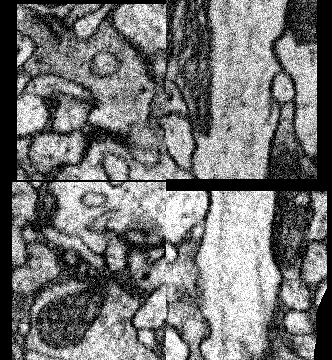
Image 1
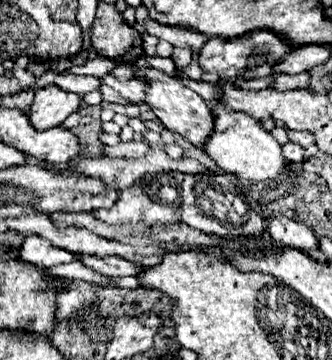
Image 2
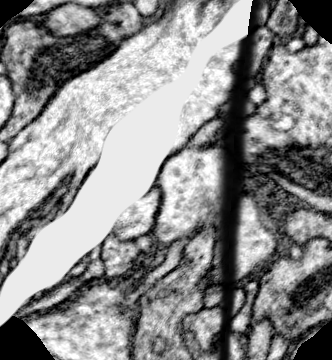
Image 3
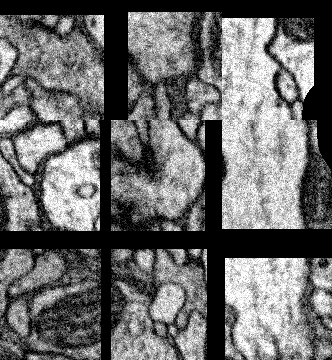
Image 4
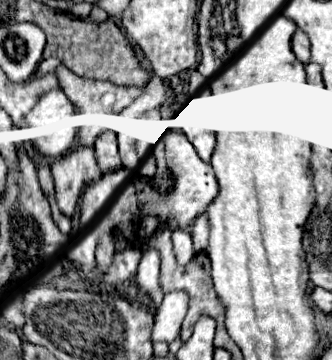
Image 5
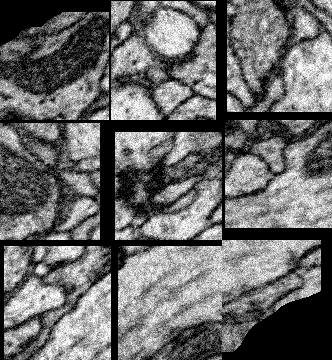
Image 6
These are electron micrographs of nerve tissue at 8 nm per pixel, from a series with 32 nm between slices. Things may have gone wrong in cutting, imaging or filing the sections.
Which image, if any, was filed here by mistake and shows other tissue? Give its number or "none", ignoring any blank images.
2

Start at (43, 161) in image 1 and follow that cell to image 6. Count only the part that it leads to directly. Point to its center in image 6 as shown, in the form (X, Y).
(137, 56)

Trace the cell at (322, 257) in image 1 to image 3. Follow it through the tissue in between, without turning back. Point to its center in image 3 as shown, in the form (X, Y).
(72, 18)

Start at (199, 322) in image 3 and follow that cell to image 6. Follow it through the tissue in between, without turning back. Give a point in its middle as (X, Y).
(205, 73)

